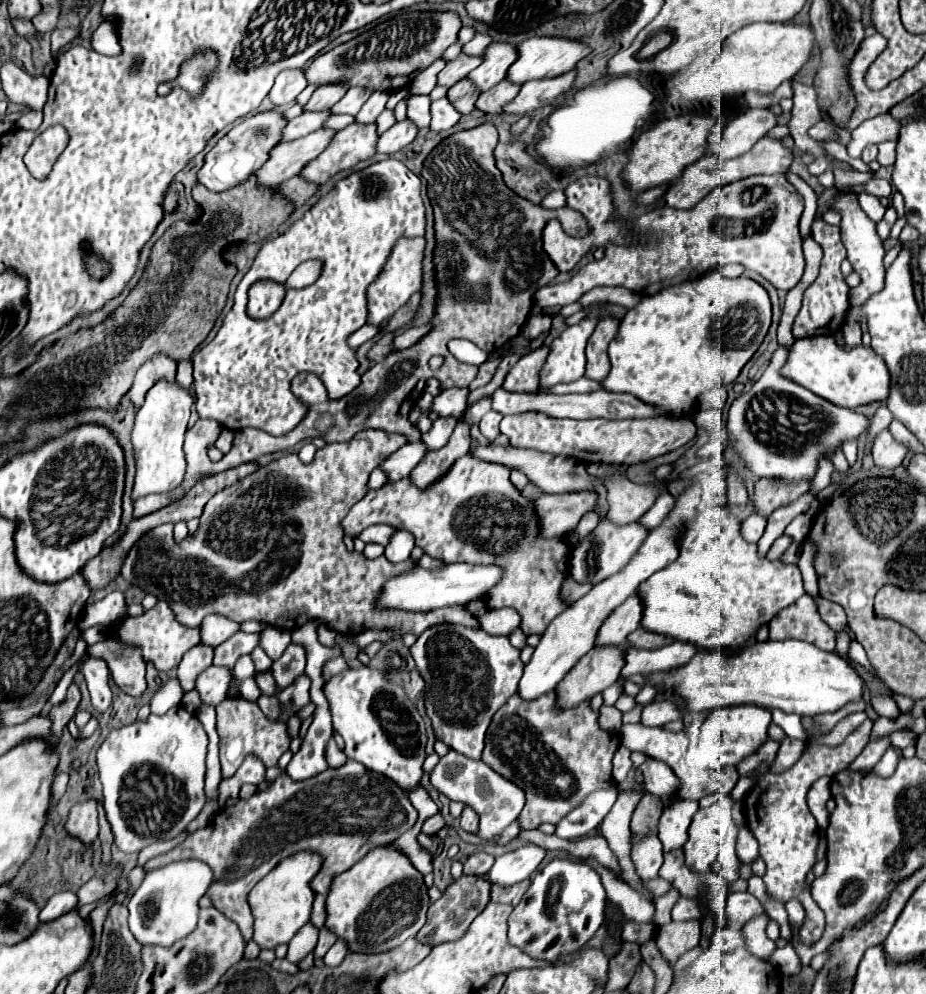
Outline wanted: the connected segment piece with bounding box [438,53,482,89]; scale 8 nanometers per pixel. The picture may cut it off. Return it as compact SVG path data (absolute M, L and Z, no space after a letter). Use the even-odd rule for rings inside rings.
M460 53L460 57L456 61L450 61L446 63L446 67L438 73L438 85L442 87L448 87L462 81L462 77L468 77L468 73L472 69L476 69L480 65L482 57L468 57L464 53Z

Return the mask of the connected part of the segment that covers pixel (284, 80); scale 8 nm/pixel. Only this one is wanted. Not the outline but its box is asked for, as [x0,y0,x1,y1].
[270,69,306,107]

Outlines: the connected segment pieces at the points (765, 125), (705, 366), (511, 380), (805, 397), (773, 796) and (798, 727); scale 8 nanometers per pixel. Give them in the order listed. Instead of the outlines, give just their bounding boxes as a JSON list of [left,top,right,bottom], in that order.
[[708,109,776,159],[602,273,772,417],[502,345,550,391],[726,363,870,483],[744,718,873,945],[771,709,807,740]]

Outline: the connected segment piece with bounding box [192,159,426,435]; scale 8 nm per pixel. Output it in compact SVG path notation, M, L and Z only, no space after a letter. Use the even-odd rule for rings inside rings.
M386 159L374 163L350 177L338 181L334 189L324 195L300 221L296 221L286 233L262 245L254 265L240 281L234 293L234 307L224 317L214 341L202 347L194 355L194 391L196 411L202 419L214 419L228 429L258 427L270 435L286 435L302 417L306 407L292 395L290 381L298 373L314 373L326 387L330 399L348 395L358 383L358 361L354 349L346 345L346 337L366 323L366 289L382 269L392 245L400 237L422 237L426 227L424 205L420 197L420 179L398 159ZM304 261L322 261L320 277L304 289L288 289L280 309L264 321L250 319L246 315L246 293L258 279L274 279L286 283L290 273Z

